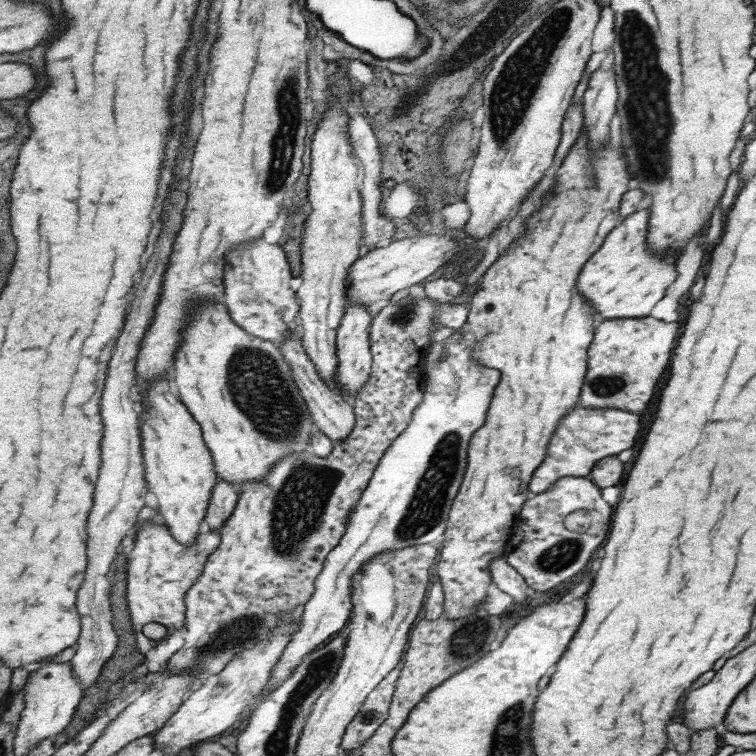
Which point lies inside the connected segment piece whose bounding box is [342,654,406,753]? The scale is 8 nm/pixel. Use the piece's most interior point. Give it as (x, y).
(375, 711)

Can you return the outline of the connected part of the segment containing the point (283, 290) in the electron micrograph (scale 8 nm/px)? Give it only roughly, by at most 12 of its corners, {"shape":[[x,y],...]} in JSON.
{"shape":[[278,243],[227,254],[231,318],[275,343],[300,328],[294,271]]}

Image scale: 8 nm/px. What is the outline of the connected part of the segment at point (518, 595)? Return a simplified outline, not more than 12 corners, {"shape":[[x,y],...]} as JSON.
{"shape":[[506,556],[491,566],[494,584],[517,604],[530,588]]}

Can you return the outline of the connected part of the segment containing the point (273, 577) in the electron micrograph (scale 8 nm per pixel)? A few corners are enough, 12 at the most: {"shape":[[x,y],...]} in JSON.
{"shape":[[395,293],[357,424],[240,488],[164,674],[195,691],[314,597],[425,400],[441,303]]}

